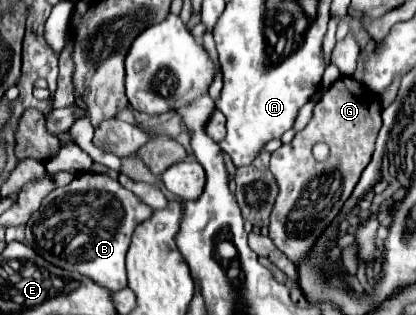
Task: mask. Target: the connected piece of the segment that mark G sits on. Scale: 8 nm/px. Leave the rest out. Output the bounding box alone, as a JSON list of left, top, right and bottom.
[269,76,381,266]

